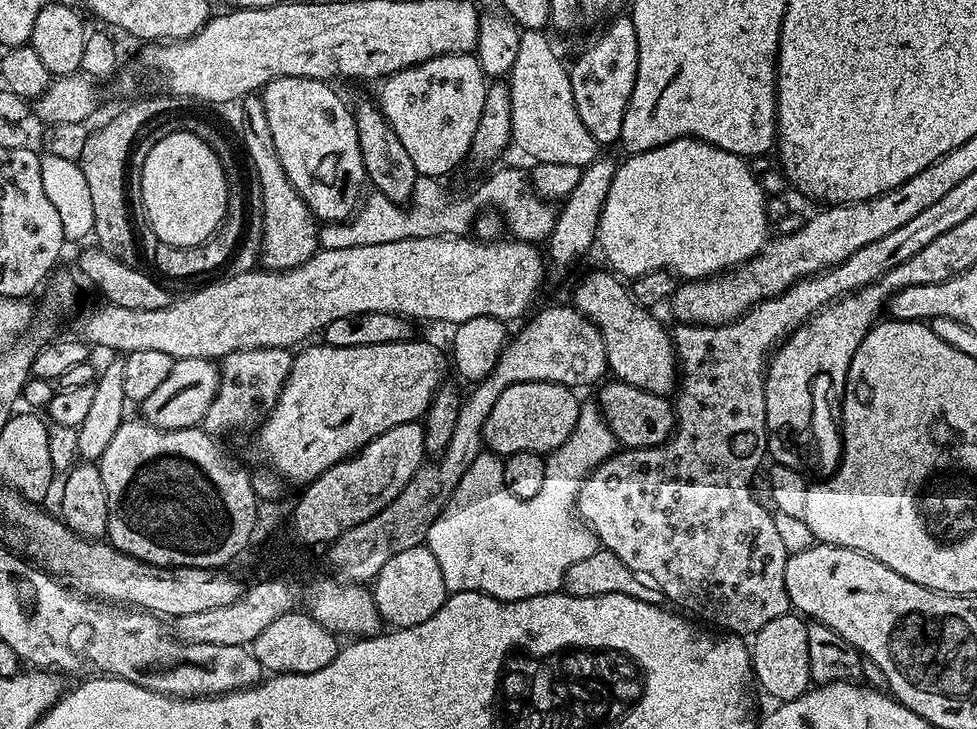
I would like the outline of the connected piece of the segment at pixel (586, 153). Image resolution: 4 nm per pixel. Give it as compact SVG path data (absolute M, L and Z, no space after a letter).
M540 30L520 32L517 58L506 80L513 123L511 143L517 144L536 164L569 163L582 169L596 161L602 146L592 137L590 130L582 126L578 106L574 106L572 97L569 65L560 61L559 54L544 35Z

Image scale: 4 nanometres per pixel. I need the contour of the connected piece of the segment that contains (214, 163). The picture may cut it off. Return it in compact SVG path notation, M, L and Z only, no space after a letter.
M171 132L146 155L141 172L146 223L162 244L198 246L212 237L228 209L228 187L216 152L192 132Z

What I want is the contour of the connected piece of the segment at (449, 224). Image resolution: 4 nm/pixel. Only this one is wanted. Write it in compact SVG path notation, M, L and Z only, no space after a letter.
M500 168L489 171L473 196L455 200L440 189L441 181L434 176L417 175L412 191L410 209L395 204L382 193L373 191L361 203L357 213L347 222L328 222L319 229L320 248L342 250L346 246L378 246L378 242L398 242L411 236L468 236L482 210L499 214L507 228L517 240L544 242L556 225L557 209L540 196L532 186L529 173L520 168Z

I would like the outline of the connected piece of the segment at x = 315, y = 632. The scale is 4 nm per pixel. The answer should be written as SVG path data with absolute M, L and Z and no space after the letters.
M293 610L274 618L258 638L250 645L254 658L258 658L261 669L268 674L314 674L322 666L330 666L338 651L337 633L326 630L313 616L304 610Z

